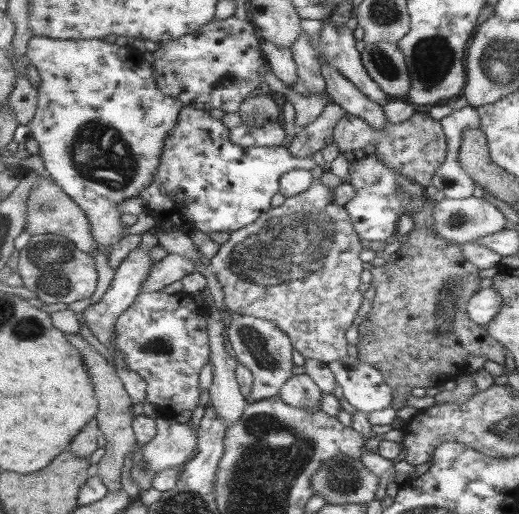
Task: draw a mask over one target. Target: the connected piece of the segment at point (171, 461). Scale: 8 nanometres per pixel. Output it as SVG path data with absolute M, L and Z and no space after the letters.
M157 417L157 435L146 445L147 468L135 466L131 478L138 484L139 493L153 487L152 479L168 467L182 467L190 459L199 443L199 431L190 423L176 422L174 418Z

